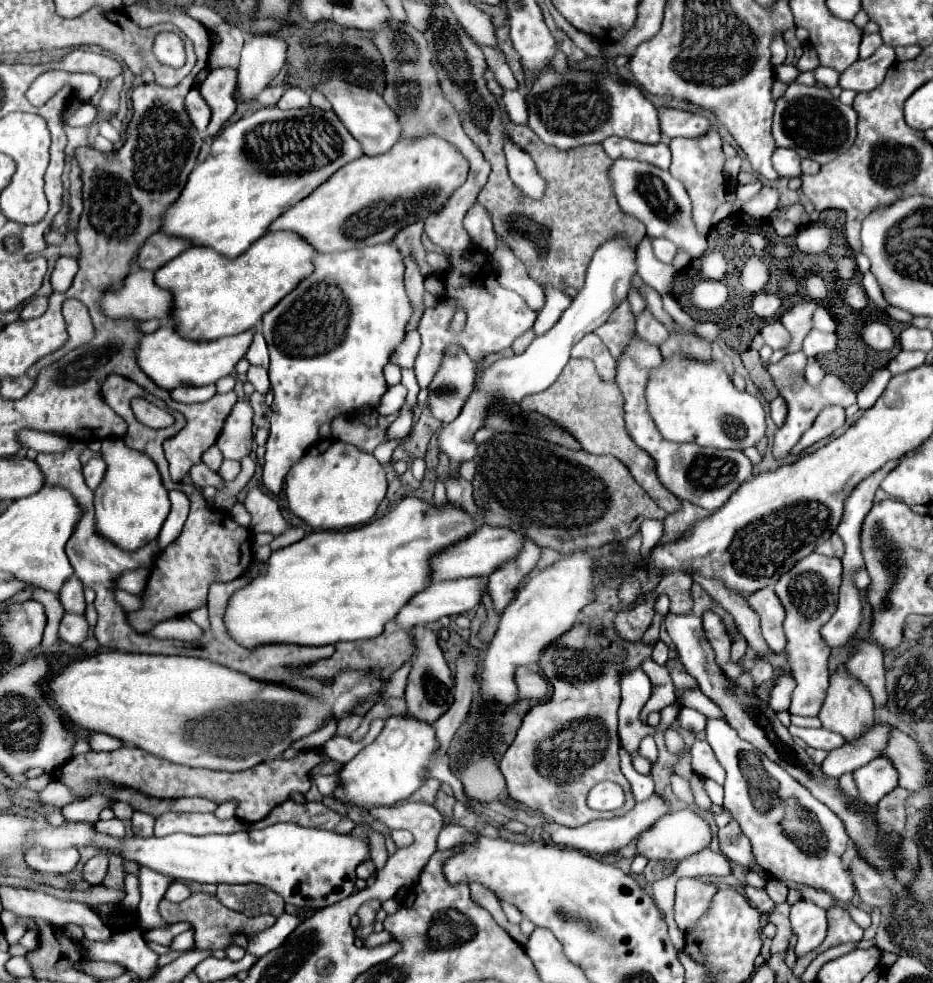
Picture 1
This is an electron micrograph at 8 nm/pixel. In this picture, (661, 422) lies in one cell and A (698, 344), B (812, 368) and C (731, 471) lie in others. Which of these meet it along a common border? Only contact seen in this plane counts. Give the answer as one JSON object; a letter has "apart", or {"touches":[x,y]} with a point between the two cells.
{"A":{"touches":[687,355]},"B":"apart","C":{"touches":[660,432]}}

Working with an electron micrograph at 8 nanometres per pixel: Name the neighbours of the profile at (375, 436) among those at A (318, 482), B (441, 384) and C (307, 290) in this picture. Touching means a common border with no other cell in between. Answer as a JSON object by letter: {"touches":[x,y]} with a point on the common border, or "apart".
{"A":{"touches":[352,445]},"B":"apart","C":{"touches":[343,415]}}

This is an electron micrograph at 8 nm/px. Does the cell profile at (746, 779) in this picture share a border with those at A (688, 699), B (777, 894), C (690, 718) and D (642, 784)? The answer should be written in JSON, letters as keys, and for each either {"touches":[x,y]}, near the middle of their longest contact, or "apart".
{"A":{"touches":[716,718]},"B":{"touches":[778,878]},"C":{"touches":[706,725]},"D":"apart"}

